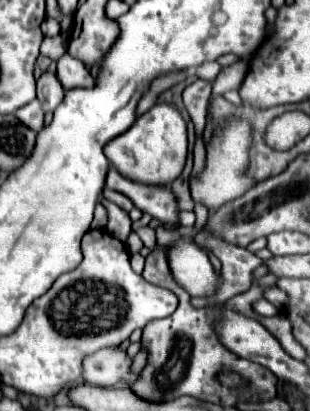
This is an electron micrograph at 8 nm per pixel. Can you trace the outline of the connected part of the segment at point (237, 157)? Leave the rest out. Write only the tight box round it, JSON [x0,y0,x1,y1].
[192,118,252,210]

